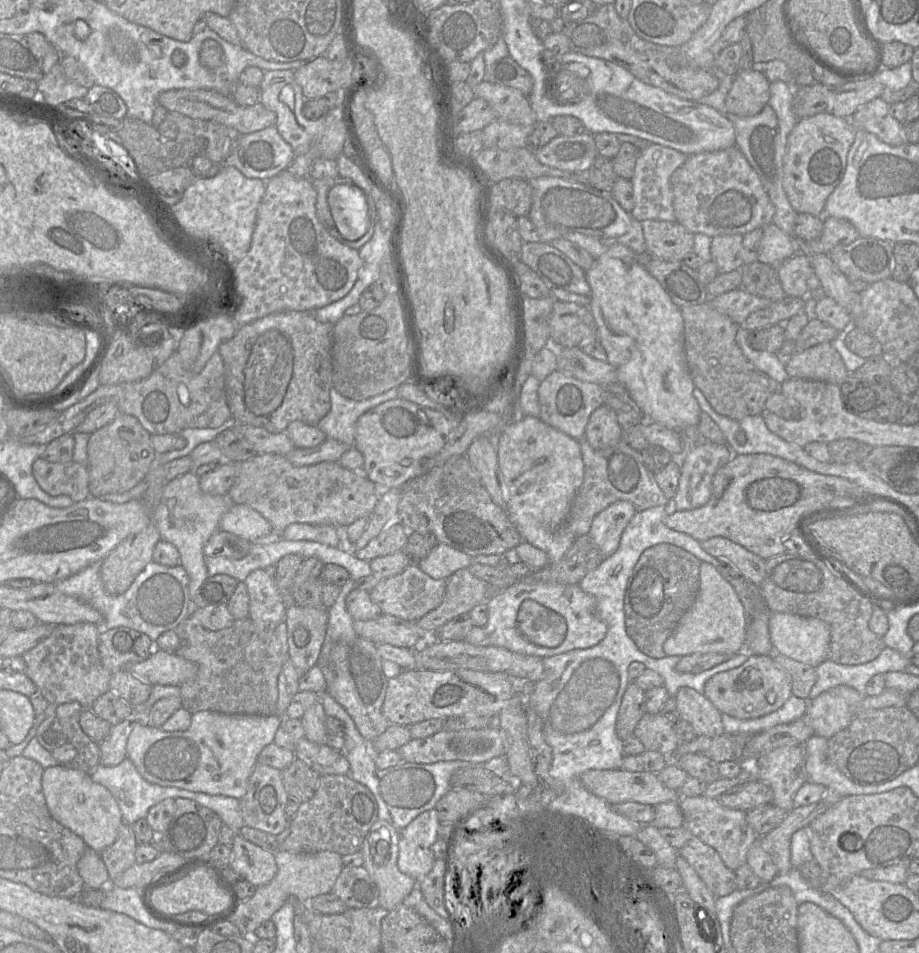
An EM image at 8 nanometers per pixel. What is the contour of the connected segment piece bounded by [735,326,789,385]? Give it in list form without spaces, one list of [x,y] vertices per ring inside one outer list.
[[[738,326],[736,332],[736,343],[745,357],[760,371],[767,374],[778,384],[782,384],[789,379],[785,368],[785,360],[779,358],[776,354],[761,352],[752,349],[747,343],[749,331]]]

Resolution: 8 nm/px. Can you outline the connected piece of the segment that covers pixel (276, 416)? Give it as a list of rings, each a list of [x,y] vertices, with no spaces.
[[[289,311],[271,314],[241,326],[231,339],[222,342],[218,348],[218,352],[222,356],[224,362],[226,399],[233,421],[236,424],[249,424],[255,427],[262,427],[271,433],[284,432],[293,421],[301,421],[308,425],[317,425],[331,408],[329,392],[332,388],[333,378],[332,333],[333,324],[318,321],[314,317],[313,312]]]

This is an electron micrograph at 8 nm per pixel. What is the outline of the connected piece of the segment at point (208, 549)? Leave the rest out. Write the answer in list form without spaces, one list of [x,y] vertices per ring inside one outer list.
[[[218,529],[204,545],[203,554],[206,557],[226,557],[238,560],[249,553],[251,545],[247,540]]]

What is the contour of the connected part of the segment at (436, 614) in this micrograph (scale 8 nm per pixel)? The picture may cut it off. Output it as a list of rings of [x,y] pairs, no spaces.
[[[468,568],[457,570],[445,583],[445,594],[441,604],[416,621],[417,628],[425,638],[434,635],[448,621],[468,614],[478,604],[486,602],[488,584],[472,575]]]

